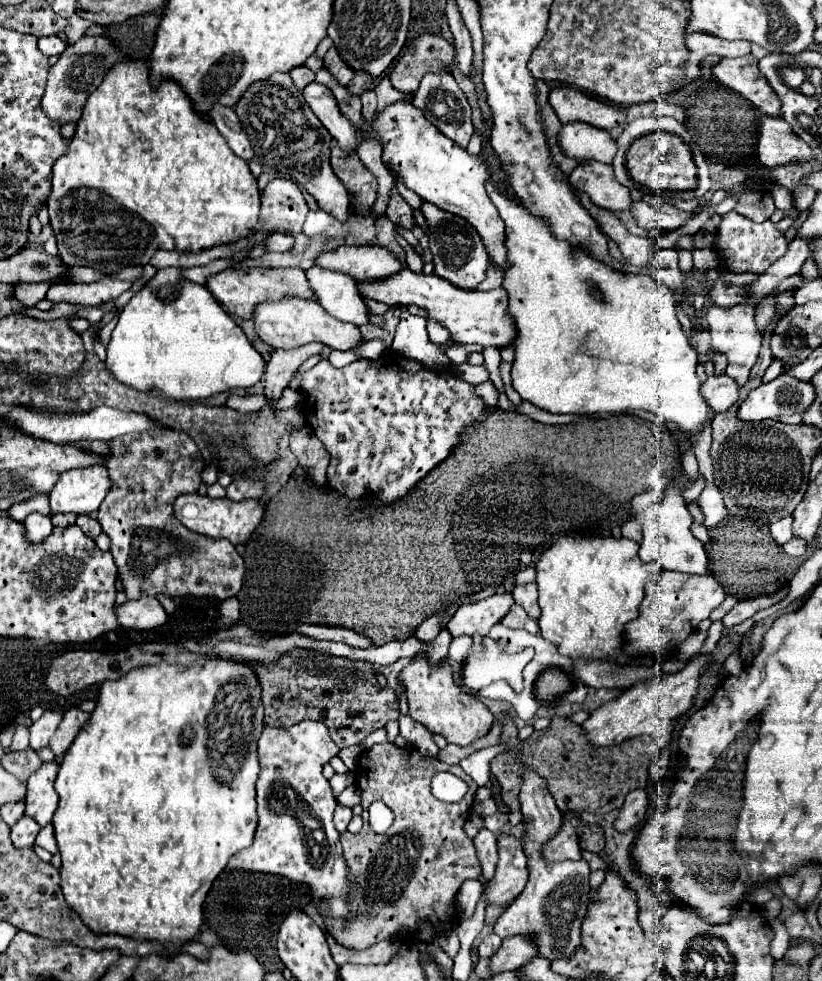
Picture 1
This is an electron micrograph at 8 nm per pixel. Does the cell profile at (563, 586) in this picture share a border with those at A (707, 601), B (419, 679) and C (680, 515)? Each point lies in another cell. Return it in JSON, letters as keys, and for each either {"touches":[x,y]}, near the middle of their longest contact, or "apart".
{"A":{"touches":[636,616]},"B":"apart","C":{"touches":[646,561]}}

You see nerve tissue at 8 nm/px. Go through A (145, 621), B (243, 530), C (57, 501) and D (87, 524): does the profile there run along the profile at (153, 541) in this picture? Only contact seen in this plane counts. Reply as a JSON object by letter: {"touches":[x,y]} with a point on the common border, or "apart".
{"A":{"touches":[142,595]},"B":{"touches":[191,529]},"C":{"touches":[110,483]},"D":{"touches":[100,524]}}

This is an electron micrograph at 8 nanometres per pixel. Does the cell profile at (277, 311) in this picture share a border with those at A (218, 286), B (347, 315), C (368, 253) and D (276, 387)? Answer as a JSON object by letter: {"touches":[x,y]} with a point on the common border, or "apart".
{"A":{"touches":[277,299]},"B":{"touches":[332,315]},"C":"apart","D":{"touches":[299,346]}}

